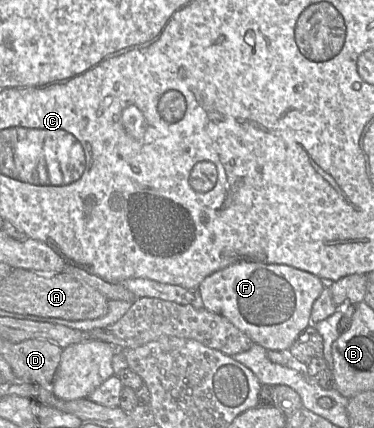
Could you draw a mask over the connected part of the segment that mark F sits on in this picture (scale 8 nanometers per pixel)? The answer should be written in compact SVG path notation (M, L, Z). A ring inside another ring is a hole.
M238 262L207 276L198 290L204 308L227 318L254 343L267 351L288 351L298 335L311 324L311 311L327 282L316 275L285 264Z

